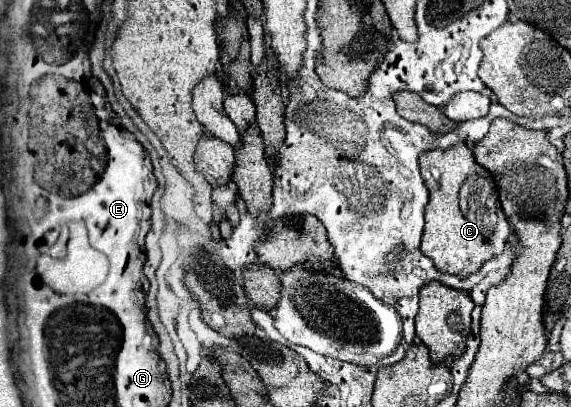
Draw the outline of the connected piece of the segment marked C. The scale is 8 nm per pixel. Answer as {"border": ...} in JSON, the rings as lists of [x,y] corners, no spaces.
{"border":[[[458,142],[444,152],[424,152],[420,156],[420,172],[430,190],[420,250],[434,262],[436,270],[464,278],[500,256],[506,248],[510,226],[498,202],[494,178],[474,160],[470,148]]]}

